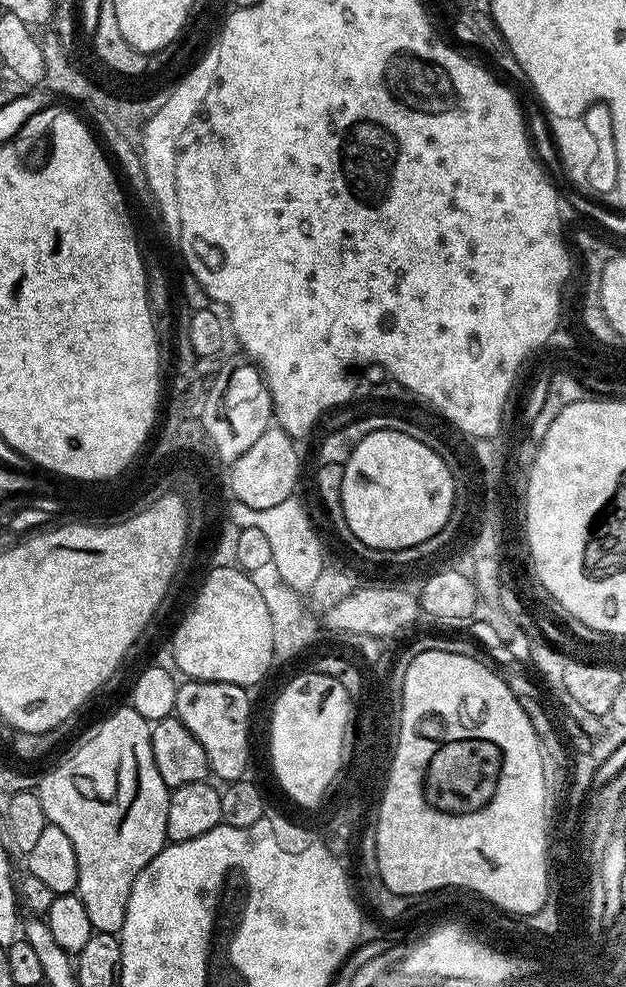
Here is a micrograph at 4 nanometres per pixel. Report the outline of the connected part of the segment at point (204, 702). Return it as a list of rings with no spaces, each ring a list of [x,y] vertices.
[[[191,678],[185,679],[176,690],[174,715],[194,738],[198,738],[198,742],[202,742],[211,775],[217,776],[215,779],[220,782],[238,780],[247,773],[244,771],[248,768],[248,723],[252,720],[248,692],[242,684]]]

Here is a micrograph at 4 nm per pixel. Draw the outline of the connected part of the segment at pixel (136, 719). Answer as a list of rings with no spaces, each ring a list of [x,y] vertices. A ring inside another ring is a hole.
[[[124,706],[117,712],[112,712],[96,728],[96,733],[89,740],[84,740],[61,764],[56,764],[43,777],[38,780],[38,795],[42,802],[42,810],[46,814],[49,824],[58,826],[70,838],[70,846],[74,846],[74,854],[78,858],[78,882],[76,883],[75,895],[80,897],[82,906],[86,906],[86,915],[90,918],[90,926],[97,932],[119,933],[120,928],[126,922],[126,906],[130,898],[130,890],[138,878],[138,874],[164,849],[169,843],[168,831],[166,830],[166,818],[168,817],[168,798],[170,789],[166,782],[162,782],[162,774],[158,774],[158,766],[154,762],[154,750],[152,749],[152,724],[142,718],[130,706]]]

